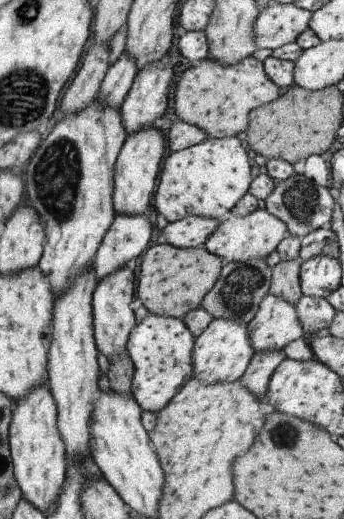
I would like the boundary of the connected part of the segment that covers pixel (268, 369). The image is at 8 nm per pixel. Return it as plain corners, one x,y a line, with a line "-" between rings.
283,350
258,351
252,357
250,366
240,379
249,388
249,391
253,392
253,395
256,395
260,399
266,409
268,404
266,395
269,380
284,359
287,359
287,356

